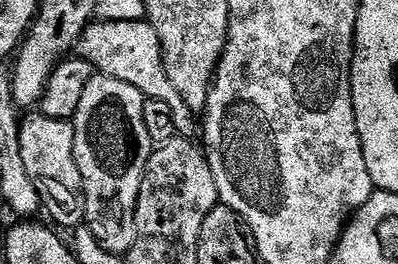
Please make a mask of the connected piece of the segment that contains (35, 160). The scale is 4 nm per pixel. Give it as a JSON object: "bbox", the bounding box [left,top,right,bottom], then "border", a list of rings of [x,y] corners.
{"bbox":[20,113,86,214],"border":[[[41,113],[34,114],[30,120],[22,123],[20,149],[24,157],[24,169],[28,169],[30,176],[39,184],[55,183],[58,186],[54,195],[62,199],[62,207],[68,214],[85,212],[86,190],[82,187],[80,169],[74,156],[76,136],[73,122],[65,119],[50,119]]]}

